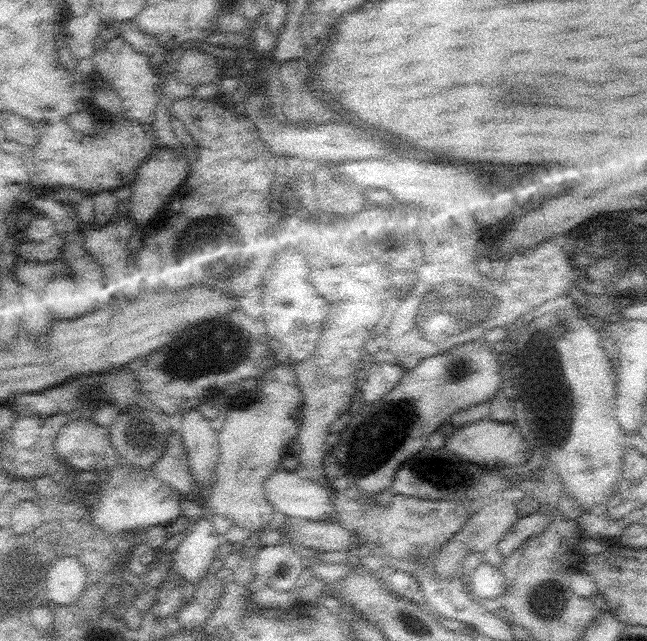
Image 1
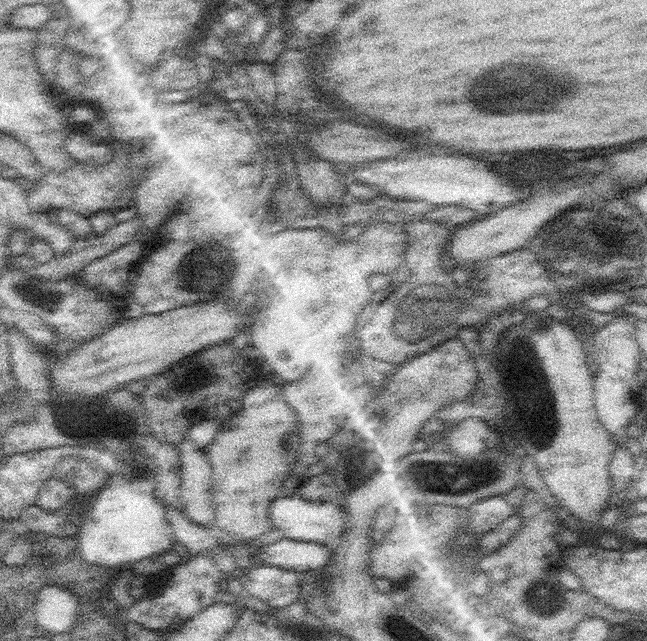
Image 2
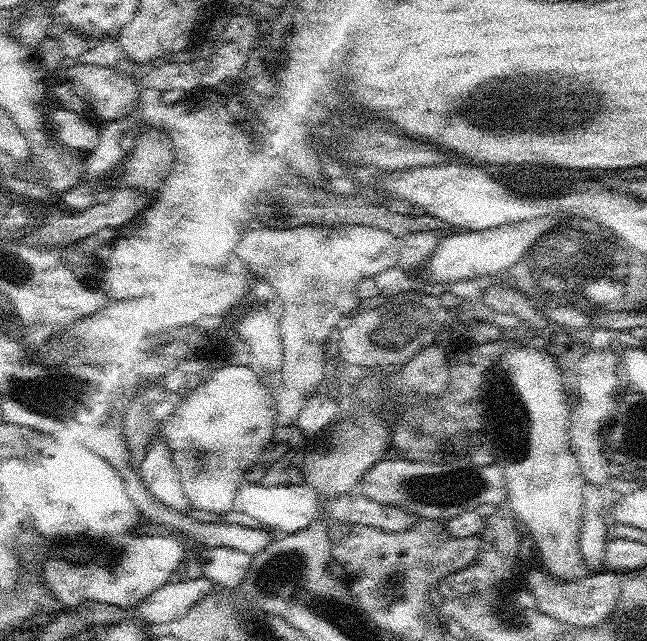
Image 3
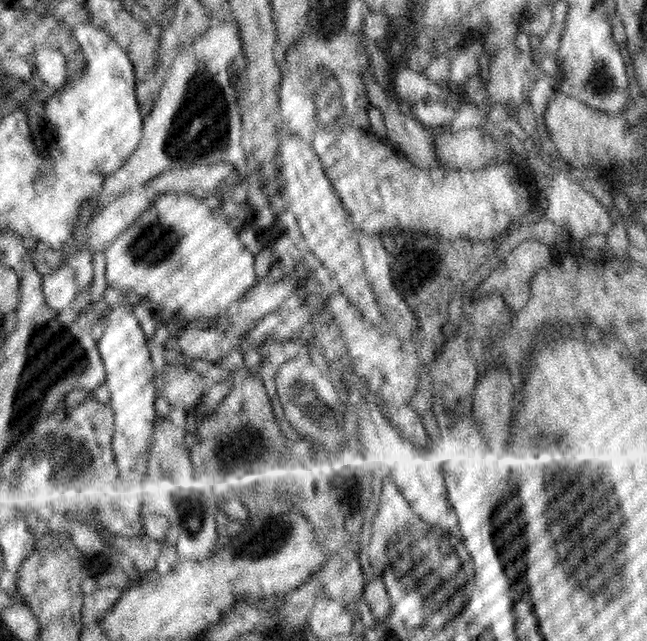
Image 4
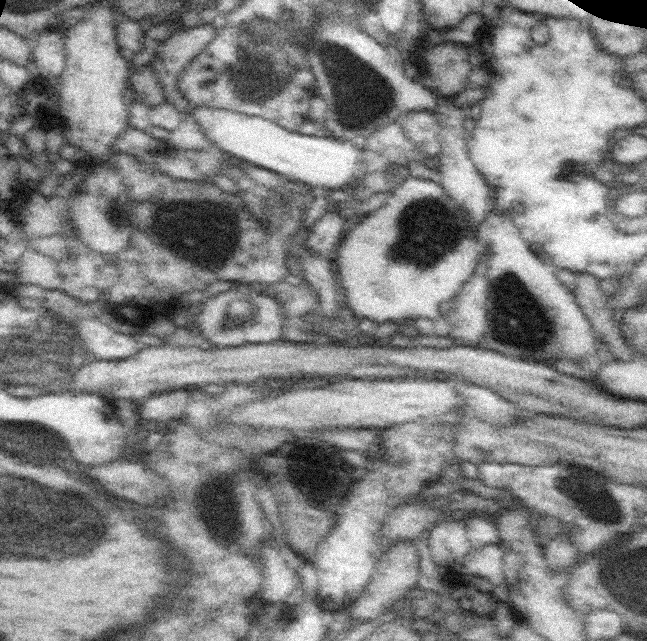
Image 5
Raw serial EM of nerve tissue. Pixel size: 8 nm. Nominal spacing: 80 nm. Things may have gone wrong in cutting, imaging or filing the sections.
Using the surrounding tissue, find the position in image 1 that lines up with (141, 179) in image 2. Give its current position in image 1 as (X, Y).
(144, 157)

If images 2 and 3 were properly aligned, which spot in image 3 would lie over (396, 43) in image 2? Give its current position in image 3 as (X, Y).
(402, 50)

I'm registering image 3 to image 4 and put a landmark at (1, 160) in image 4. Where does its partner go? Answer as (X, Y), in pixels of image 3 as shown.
(88, 593)

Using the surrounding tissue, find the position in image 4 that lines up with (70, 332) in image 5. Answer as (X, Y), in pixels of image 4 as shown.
(393, 539)

